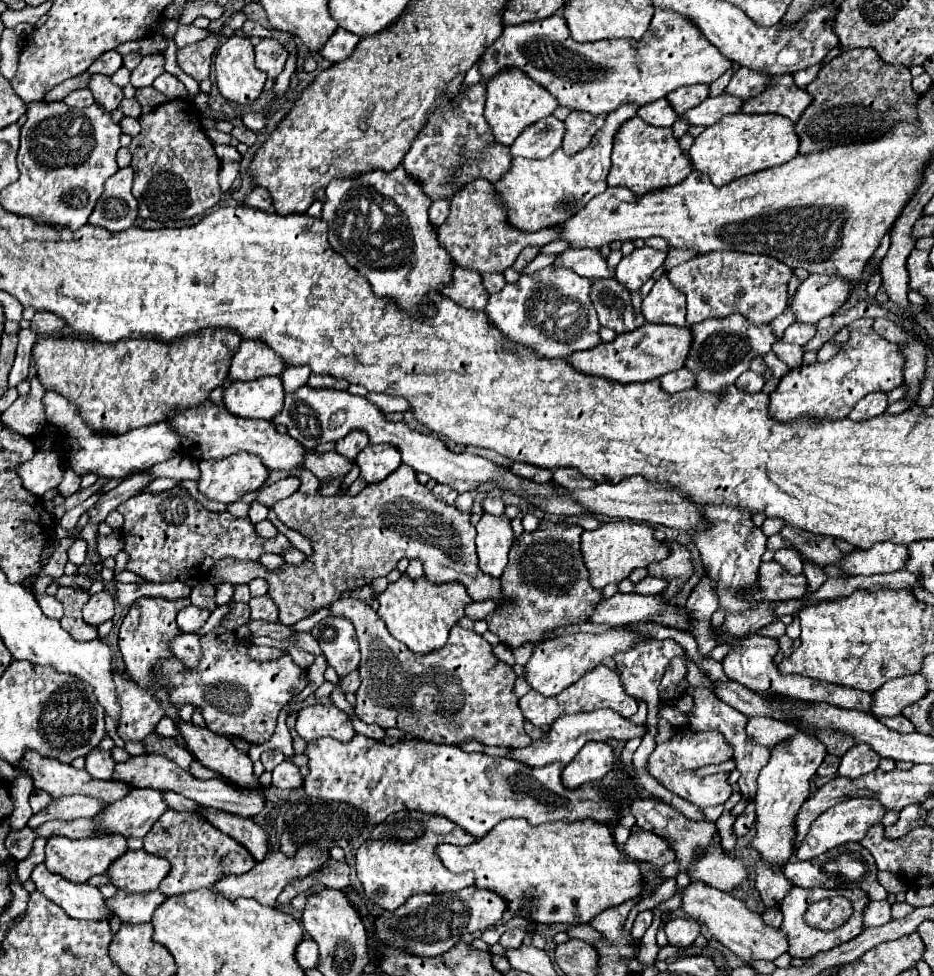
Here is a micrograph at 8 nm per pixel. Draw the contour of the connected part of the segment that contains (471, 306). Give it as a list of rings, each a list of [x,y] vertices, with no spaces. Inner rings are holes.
[[[456,266],[454,280],[450,286],[442,290],[448,298],[452,298],[456,304],[468,308],[468,310],[484,310],[488,302],[488,292],[482,286],[482,276],[472,270],[464,270]]]

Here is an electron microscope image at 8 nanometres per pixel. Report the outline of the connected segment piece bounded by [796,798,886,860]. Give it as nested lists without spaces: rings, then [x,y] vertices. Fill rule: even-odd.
[[[872,798],[846,800],[838,806],[832,806],[818,820],[812,822],[804,842],[796,850],[796,858],[798,860],[810,860],[810,858],[816,858],[816,856],[820,856],[820,854],[828,852],[830,848],[836,848],[844,842],[860,842],[860,838],[866,836],[866,830],[870,830],[870,826],[882,822],[884,814],[886,814],[886,808],[882,804],[878,804],[876,800],[872,800]]]

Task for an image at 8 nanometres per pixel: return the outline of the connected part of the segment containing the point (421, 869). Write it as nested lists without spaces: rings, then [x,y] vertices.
[[[394,812],[378,824],[370,838],[356,852],[356,876],[364,886],[364,898],[386,910],[404,904],[412,894],[442,894],[456,892],[474,884],[474,874],[454,874],[446,870],[434,854],[436,844],[470,844],[476,838],[464,832],[454,822],[422,812]]]

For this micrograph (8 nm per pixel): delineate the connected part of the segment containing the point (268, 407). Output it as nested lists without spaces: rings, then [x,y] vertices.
[[[266,376],[252,382],[230,382],[224,392],[224,406],[240,418],[272,420],[284,406],[282,378]]]

